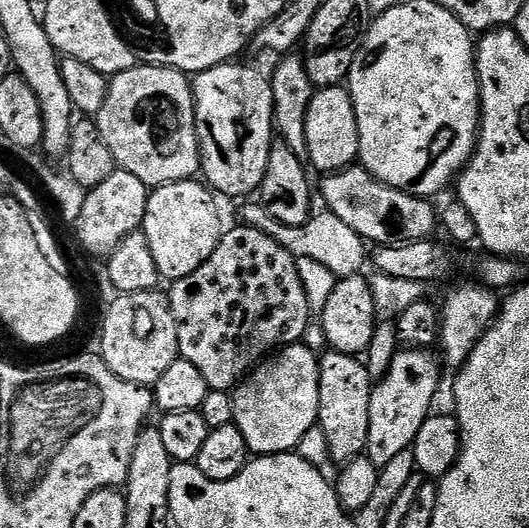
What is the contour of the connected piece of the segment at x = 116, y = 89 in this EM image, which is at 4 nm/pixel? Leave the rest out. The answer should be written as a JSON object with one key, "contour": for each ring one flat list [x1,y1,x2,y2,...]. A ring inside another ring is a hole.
{"contour":[[146,64,143,68,135,66,117,72,112,77,109,81,108,98,98,111,96,123,100,130,100,138,104,138,108,150,112,150,115,165,123,172,136,174,136,178,140,178,140,182,144,182,147,189,153,190,162,188,165,184,195,179,202,167,202,154,198,151,191,77,174,68,151,64]]}

